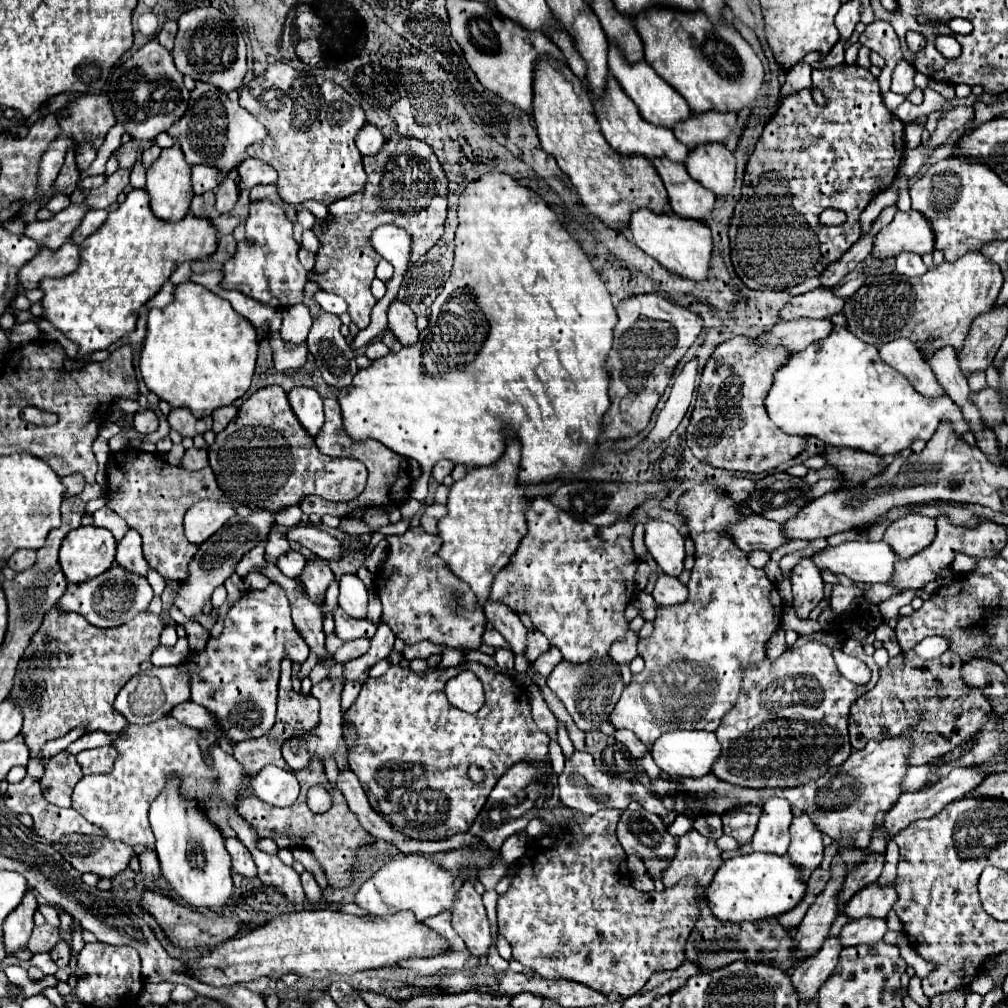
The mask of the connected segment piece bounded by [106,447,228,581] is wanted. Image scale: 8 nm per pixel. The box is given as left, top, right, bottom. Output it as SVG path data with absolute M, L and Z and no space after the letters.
M124 447L120 451L110 451L106 473L110 499L108 507L124 517L130 529L136 529L140 533L148 565L166 581L184 581L184 577L188 577L188 563L198 549L184 537L184 513L204 495L212 495L212 499L218 501L228 501L216 485L212 469L204 467L200 471L186 471L182 467L168 465L156 453L144 453L140 449Z

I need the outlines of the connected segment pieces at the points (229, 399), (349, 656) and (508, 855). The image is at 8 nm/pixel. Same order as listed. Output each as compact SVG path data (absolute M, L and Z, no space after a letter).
M184 281L174 289L174 301L162 309L150 309L148 331L140 357L140 371L146 387L160 399L170 403L170 407L188 407L198 419L210 415L222 405L232 405L240 399L252 381L258 357L258 339L254 325L238 315L232 305L212 293L210 289Z
M352 639L348 643L344 643L336 653L334 653L334 661L352 661L362 657L366 651L370 649L370 639Z
M516 833L516 837L508 837L508 841L504 841L500 853L506 859L506 863L514 863L518 861L524 851L526 851L526 843L528 843L528 835L526 833Z

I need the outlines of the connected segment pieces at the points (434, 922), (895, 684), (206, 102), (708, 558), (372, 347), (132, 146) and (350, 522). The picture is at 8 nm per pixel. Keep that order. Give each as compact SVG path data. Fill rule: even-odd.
M444 911L436 917L430 917L424 921L424 925L428 925L428 929L432 929L434 933L440 933L440 937L444 937L448 941L448 945L452 945L452 949L448 949L448 953L468 953L468 947L464 945L464 941L456 935L456 931L452 929L450 925L450 919L452 919L452 913L450 911Z
M914 651L900 653L888 661L886 667L880 669L880 681L874 689L864 693L852 707L850 707L850 719L848 719L848 729L850 729L850 743L854 749L864 749L868 741L882 741L888 737L912 737L912 753L908 757L910 765L926 765L936 757L946 755L954 747L958 747L964 739L968 739L972 733L976 733L990 717L992 717L992 707L988 699L978 691L972 689L966 693L966 685L960 679L960 657L956 653L946 651L936 659L922 659Z
M196 83L190 93L188 113L184 113L184 117L180 117L166 133L178 139L190 165L214 165L218 171L232 171L244 157L246 147L266 137L264 125L238 105L238 91L224 93L208 83Z
M706 483L684 493L680 497L678 511L684 513L686 525L690 527L690 539L696 545L696 563L688 583L690 597L686 603L658 609L652 635L638 643L638 653L644 657L646 667L642 673L632 675L632 681L624 687L622 697L610 715L616 729L634 731L646 747L650 747L662 733L674 729L716 731L720 719L736 705L744 677L742 667L752 667L766 659L766 643L774 629L780 627L782 619L782 599L776 585L768 581L764 569L752 567L746 553L740 551L728 535L724 535L724 527L740 521L740 517L750 511Z
M374 341L374 343L370 343L370 345L366 347L366 357L368 357L370 361L376 361L376 359L388 355L388 353L390 353L390 349L388 349L382 341Z
M130 141L130 143L122 145L122 151L120 151L120 169L132 169L134 163L136 163L136 155L138 155L136 141Z
M344 517L338 525L338 529L346 535L352 535L352 537L358 537L358 535L364 535L364 533L374 533L366 523L364 519L352 519L352 517Z

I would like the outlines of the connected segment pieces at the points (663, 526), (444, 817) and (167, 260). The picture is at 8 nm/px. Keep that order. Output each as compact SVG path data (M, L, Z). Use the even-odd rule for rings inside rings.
M650 519L646 525L646 547L666 575L680 575L684 571L684 537L678 529L664 521Z
M464 663L450 669L426 669L424 673L414 673L394 665L382 677L368 679L362 685L356 703L348 709L348 721L352 721L352 727L358 735L356 745L348 749L350 769L360 779L372 807L380 811L380 815L396 831L408 837L438 841L460 831L468 831L502 773L506 773L518 761L548 759L550 739L536 727L532 719L526 689L520 687L514 679L480 663L474 663L474 667L472 663ZM466 669L474 669L474 675L482 679L486 695L486 703L474 715L450 705L444 695L446 681ZM474 763L486 771L486 779L482 783L474 783L466 775L466 769Z
M132 189L126 195L126 201L120 203L116 211L108 213L104 225L78 247L78 269L62 279L44 279L40 283L40 289L44 291L44 317L54 327L58 327L68 339L78 343L80 355L90 355L98 349L108 349L112 343L134 331L142 305L160 291L160 287L168 281L168 277L178 265L182 265L188 259L210 257L216 251L216 245L218 233L206 215L194 215L192 211L188 211L186 217L176 223L162 221L150 209L148 191Z

